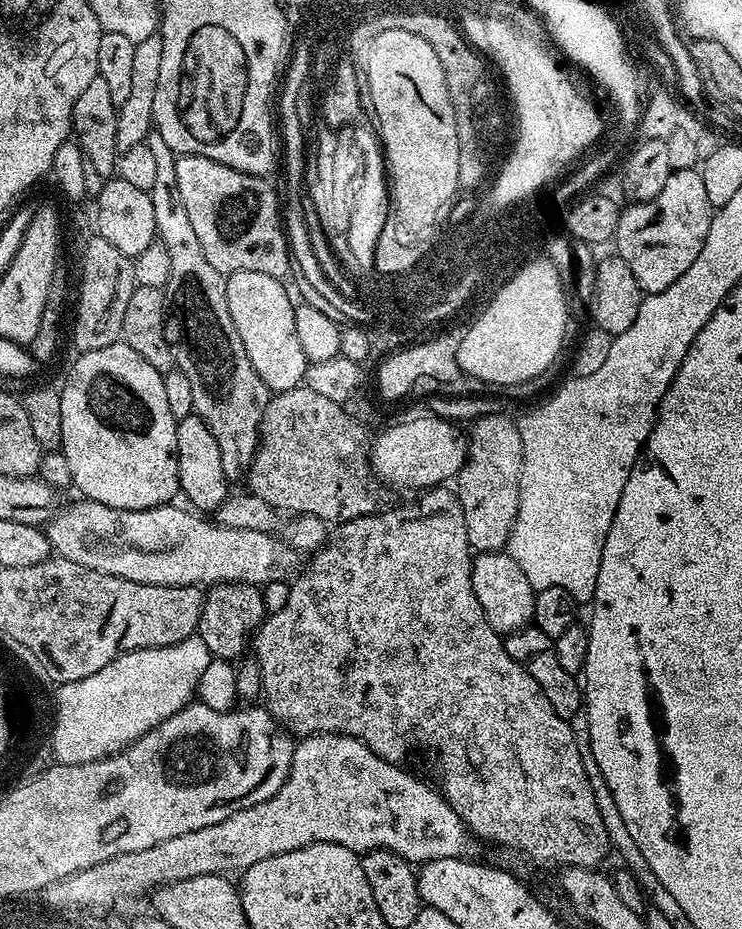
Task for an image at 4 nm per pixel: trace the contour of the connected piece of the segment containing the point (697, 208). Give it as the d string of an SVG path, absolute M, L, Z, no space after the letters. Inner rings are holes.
M696 168L673 171L666 178L662 192L664 196L660 200L652 200L644 208L632 208L624 221L617 223L614 237L615 251L630 266L644 294L666 290L666 286L674 286L686 274L686 269L702 251L714 215L706 186Z

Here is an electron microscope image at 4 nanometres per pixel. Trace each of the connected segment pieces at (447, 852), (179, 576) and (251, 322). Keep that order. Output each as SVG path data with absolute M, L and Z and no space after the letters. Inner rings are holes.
M317 732L315 736L305 736L295 745L292 751L292 762L288 770L288 777L282 786L282 790L278 790L278 794L274 794L274 798L270 798L266 802L258 802L254 806L250 806L246 810L238 810L238 814L230 814L230 818L226 818L226 822L218 822L214 826L206 826L202 830L194 830L190 834L178 834L178 838L170 838L166 842L158 842L154 846L150 846L150 850L138 850L140 855L138 866L142 868L142 874L152 874L152 876L160 876L160 874L174 874L177 880L185 880L186 878L198 878L202 874L221 874L239 873L245 868L254 866L258 862L262 862L271 856L278 854L290 854L290 850L302 850L306 846L314 846L315 844L337 844L338 846L346 846L346 850L363 854L365 852L375 852L377 848L385 848L388 852L398 854L403 860L408 861L413 866L423 866L430 860L441 860L442 858L476 858L479 857L481 841L473 836L472 831L468 829L462 822L462 818L455 810L448 805L447 800L435 787L432 788L424 780L415 780L408 772L403 772L397 763L389 760L383 760L378 754L374 754L374 750L370 750L356 739L354 736L341 736L334 732ZM162 868L174 868L168 872L162 872Z
M87 498L77 499L77 504L72 504L69 508L61 507L59 511L53 515L52 519L46 525L48 540L52 543L53 553L59 559L69 560L70 562L78 562L78 566L86 566L90 570L98 570L102 574L114 574L118 578L126 578L130 582L138 582L139 584L157 584L158 586L174 586L175 588L187 588L189 586L211 586L213 584L255 584L263 586L272 580L285 580L297 575L301 557L298 555L297 549L291 548L285 544L279 536L258 530L238 530L237 528L224 528L215 522L209 522L207 519L201 518L199 515L193 514L191 511L183 512L182 509L176 508L175 503L164 504L160 508L151 508L150 510L114 510L114 506L102 506L102 502L94 502Z
M254 270L234 272L227 277L226 302L230 306L230 318L234 318L234 330L242 338L246 358L264 385L273 393L301 387L304 372L308 369L306 354L298 343L298 330L294 330L296 304L288 297L283 279L270 274L258 274Z

